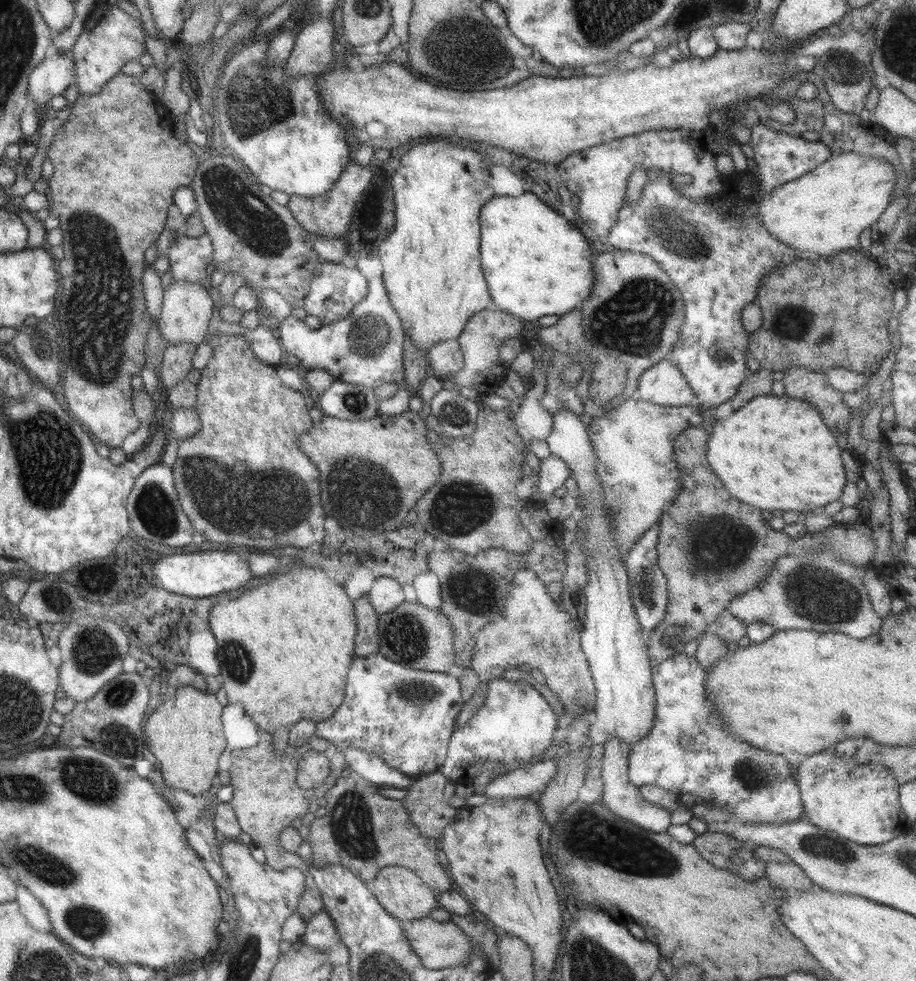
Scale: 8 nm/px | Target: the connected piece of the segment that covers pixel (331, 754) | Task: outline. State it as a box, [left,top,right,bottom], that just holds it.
[229,731,346,921]

